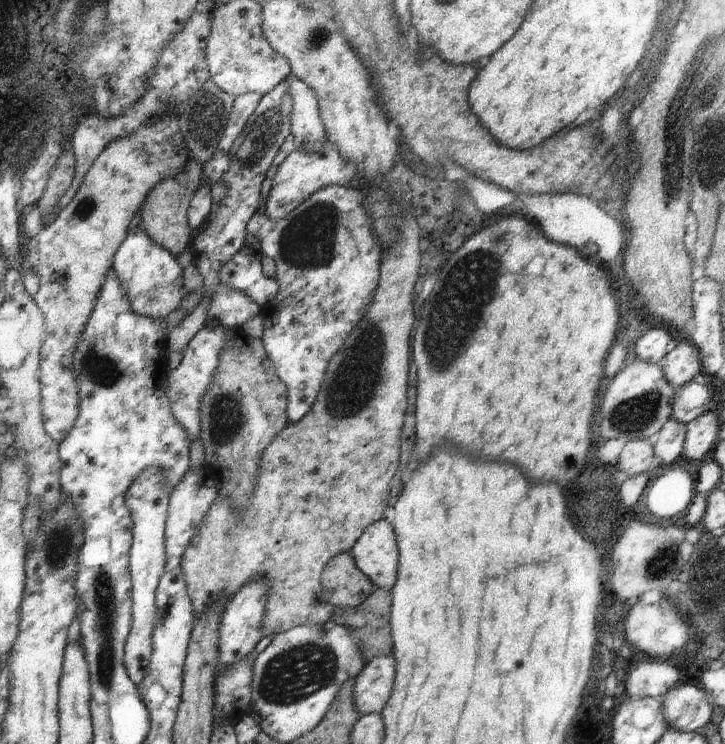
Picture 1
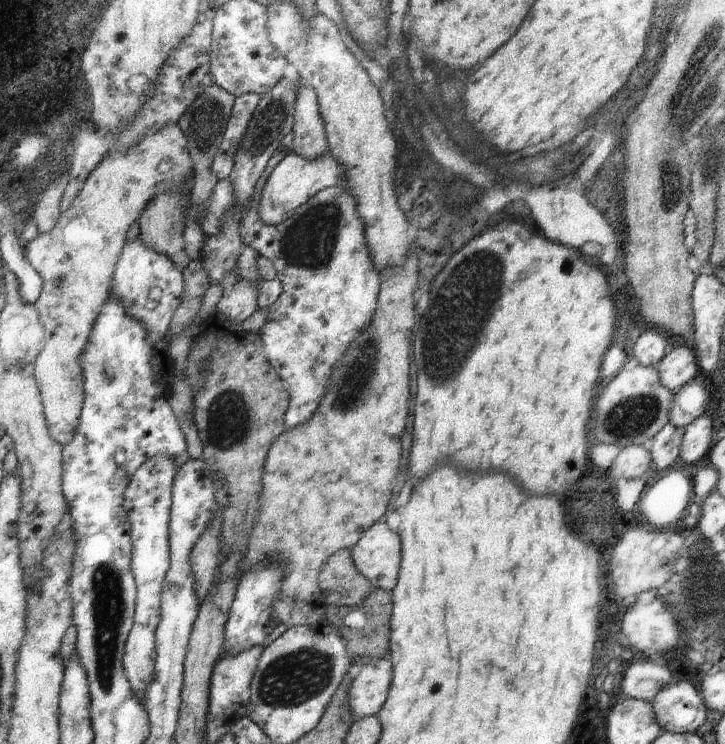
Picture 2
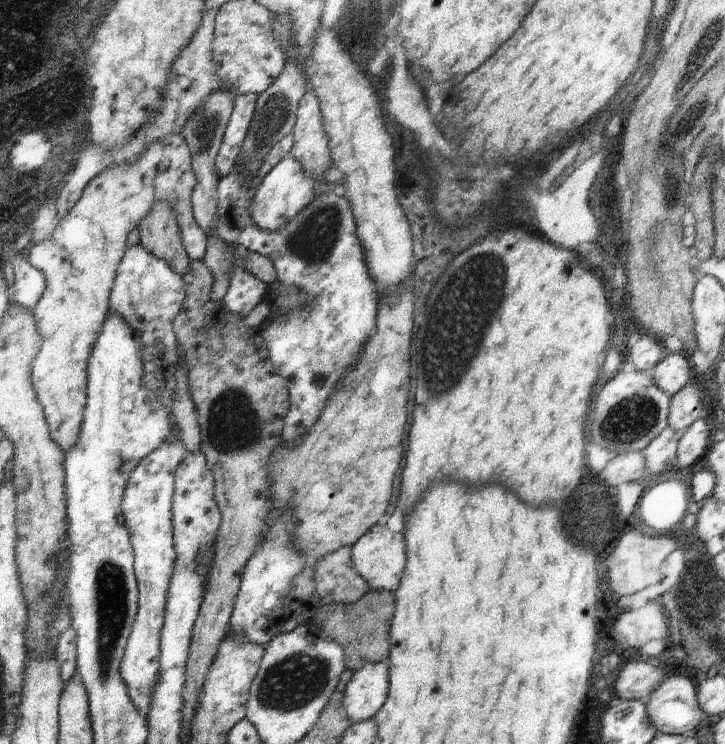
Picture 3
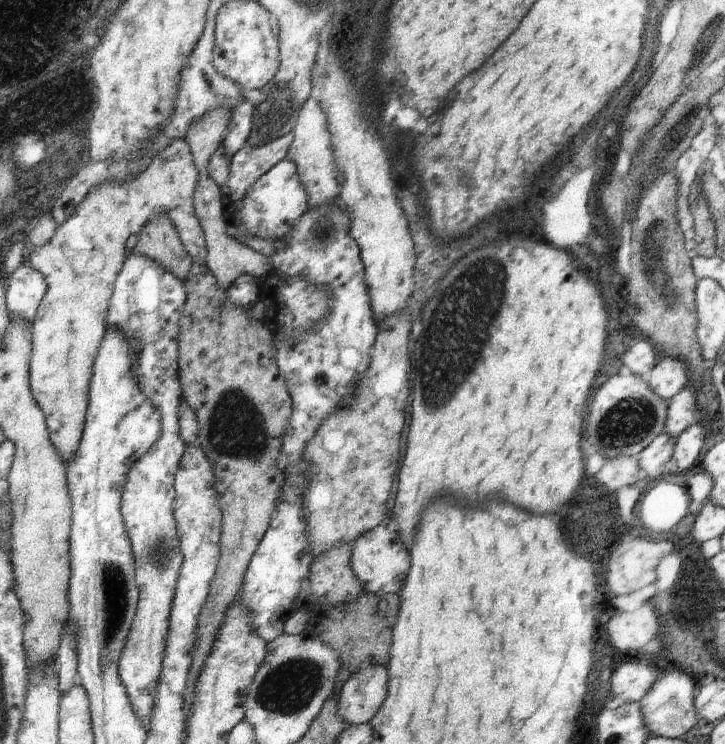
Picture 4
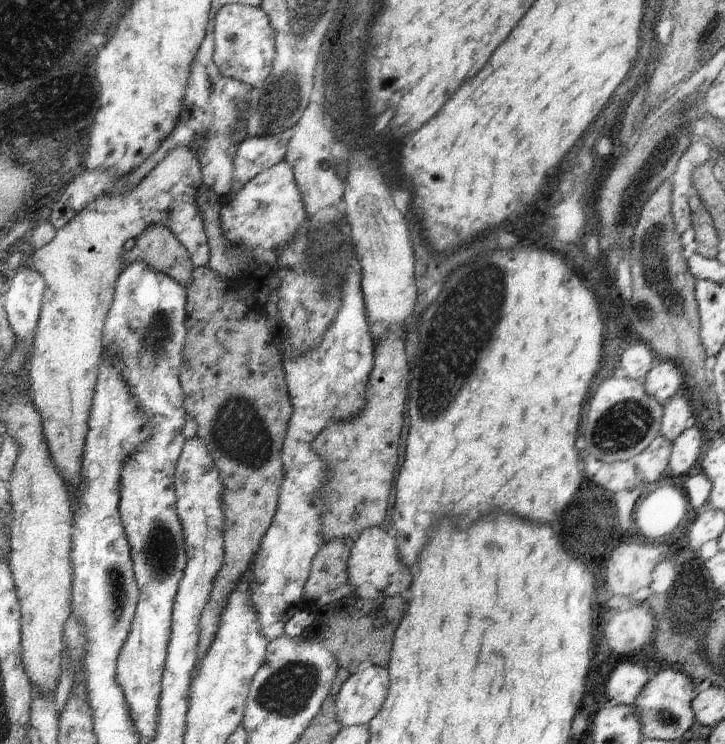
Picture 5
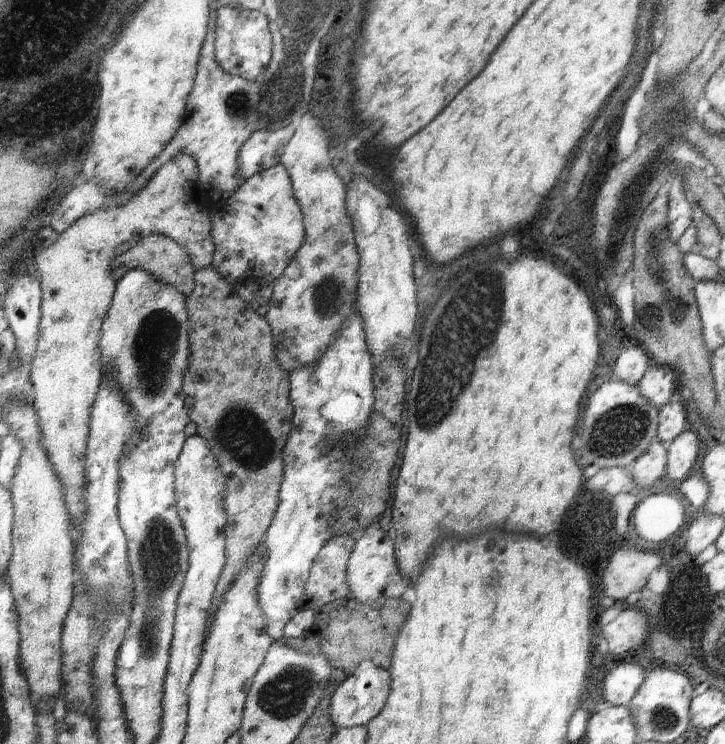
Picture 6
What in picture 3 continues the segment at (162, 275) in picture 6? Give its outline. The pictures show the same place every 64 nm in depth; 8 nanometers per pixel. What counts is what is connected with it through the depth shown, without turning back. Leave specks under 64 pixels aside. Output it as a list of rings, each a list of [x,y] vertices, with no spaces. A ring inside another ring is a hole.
[[[157,202],[138,226],[139,246],[183,276],[188,272],[191,261],[184,251],[175,216],[176,212],[168,203]]]

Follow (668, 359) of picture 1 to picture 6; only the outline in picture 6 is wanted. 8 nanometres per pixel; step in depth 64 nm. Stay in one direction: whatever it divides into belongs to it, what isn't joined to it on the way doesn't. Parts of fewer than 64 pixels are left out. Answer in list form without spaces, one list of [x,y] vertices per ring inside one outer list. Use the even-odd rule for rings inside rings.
[[[654,366],[648,370],[644,377],[639,381],[638,392],[656,409],[662,409],[662,406],[669,404],[670,398],[676,392],[676,376],[674,370],[668,366]]]

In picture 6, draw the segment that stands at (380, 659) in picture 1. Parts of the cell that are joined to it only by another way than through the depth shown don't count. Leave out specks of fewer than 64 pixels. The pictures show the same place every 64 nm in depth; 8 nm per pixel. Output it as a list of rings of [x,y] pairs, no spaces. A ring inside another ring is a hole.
[[[373,662],[356,664],[355,671],[348,673],[344,682],[341,682],[331,696],[329,715],[331,721],[337,727],[366,726],[373,718],[376,718],[386,704],[390,694],[390,673]]]

